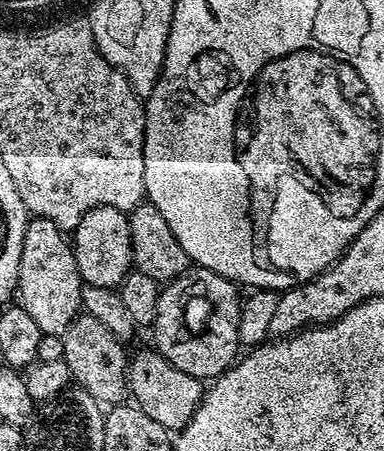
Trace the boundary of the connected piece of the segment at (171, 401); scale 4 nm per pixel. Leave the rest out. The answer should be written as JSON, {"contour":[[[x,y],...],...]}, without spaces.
{"contour":[[[147,347],[144,353],[139,353],[129,361],[129,393],[134,404],[149,419],[161,423],[169,431],[181,431],[193,419],[199,406],[203,404],[205,392],[204,382],[197,380],[193,375],[185,375],[185,371],[177,371],[164,357],[155,352],[154,348]]]}

